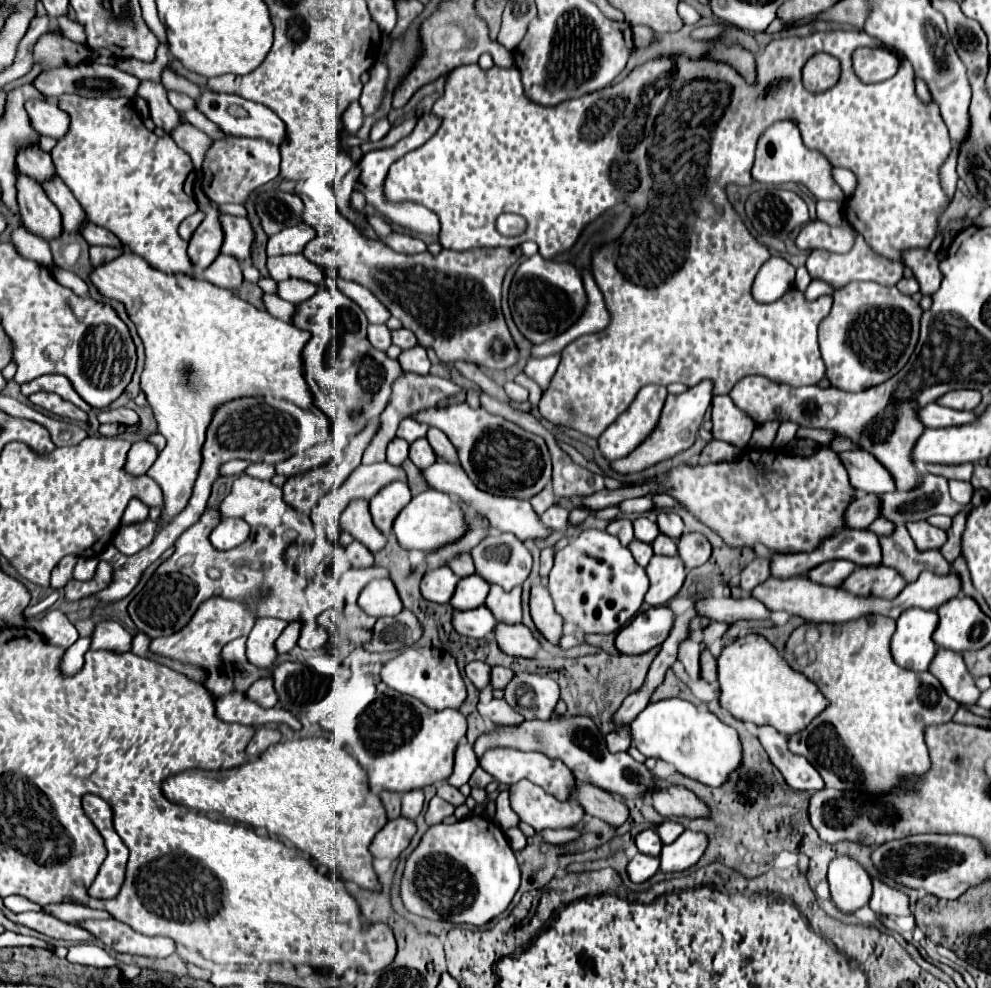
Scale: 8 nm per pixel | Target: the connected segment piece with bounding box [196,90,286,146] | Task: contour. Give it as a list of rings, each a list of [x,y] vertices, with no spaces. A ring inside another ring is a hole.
[[[204,90],[200,94],[200,98],[196,100],[196,108],[208,118],[212,120],[224,134],[230,136],[250,136],[250,138],[264,138],[276,146],[280,146],[284,142],[284,122],[274,116],[274,112],[270,112],[266,106],[262,104],[254,104],[250,100],[244,100],[242,96],[236,94],[218,94],[212,90]]]

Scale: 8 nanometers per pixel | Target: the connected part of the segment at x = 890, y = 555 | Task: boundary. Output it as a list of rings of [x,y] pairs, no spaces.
[[[898,526],[890,536],[882,536],[880,546],[882,564],[902,574],[906,582],[914,582],[914,578],[918,578],[922,570],[932,570],[938,574],[950,572],[950,564],[944,560],[940,550],[920,552],[904,526]]]

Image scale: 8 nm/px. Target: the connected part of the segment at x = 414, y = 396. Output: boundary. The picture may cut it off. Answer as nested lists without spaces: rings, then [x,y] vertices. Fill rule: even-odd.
[[[404,374],[402,378],[398,378],[398,382],[394,382],[394,390],[392,390],[390,404],[386,406],[386,410],[384,410],[382,416],[380,416],[382,428],[380,428],[380,432],[374,436],[374,440],[370,442],[370,446],[366,448],[364,458],[362,458],[362,464],[374,464],[374,462],[386,460],[386,444],[396,436],[396,428],[398,428],[398,424],[400,424],[404,418],[408,418],[408,416],[412,416],[412,414],[416,414],[416,412],[434,408],[434,406],[438,406],[444,398],[448,398],[448,396],[452,396],[452,394],[458,394],[458,392],[462,392],[460,386],[452,384],[450,380],[432,376],[432,374],[426,374],[426,376]]]

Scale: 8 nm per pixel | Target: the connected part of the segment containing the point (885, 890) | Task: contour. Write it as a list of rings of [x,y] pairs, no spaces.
[[[874,880],[874,894],[870,898],[870,908],[878,916],[908,916],[908,896],[900,890],[886,886],[880,880]]]

